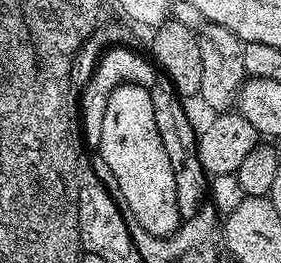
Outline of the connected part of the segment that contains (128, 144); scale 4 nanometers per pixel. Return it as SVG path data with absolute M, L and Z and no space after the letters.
M109 101L106 103L106 111L103 118L102 133L95 137L95 143L97 143L97 149L99 152L99 160L103 163L107 163L107 167L115 175L115 179L119 182L119 198L127 199L127 207L131 214L135 215L135 219L139 225L149 231L152 236L159 238L169 239L173 234L181 227L183 218L180 213L180 204L177 201L177 184L175 183L175 171L173 170L173 164L171 159L167 155L165 150L165 144L161 138L161 132L159 127L155 123L155 110L149 106L149 101Z

